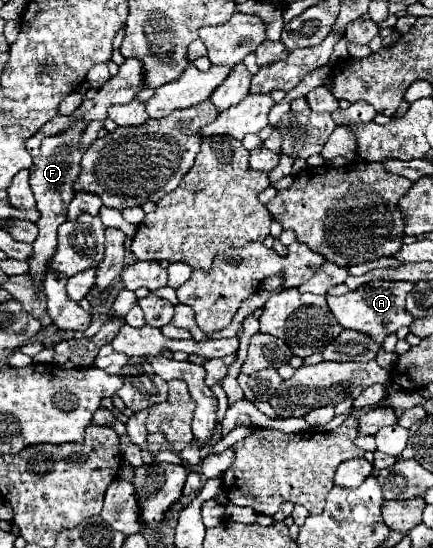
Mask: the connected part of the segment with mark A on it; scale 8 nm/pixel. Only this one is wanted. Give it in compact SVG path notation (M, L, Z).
M372 280L368 284L362 284L354 292L348 292L344 296L330 296L328 306L332 314L336 316L338 324L344 330L358 330L362 334L370 334L374 342L382 346L384 338L394 334L400 326L410 324L414 318L406 312L404 298L414 288L412 282L388 282L388 280Z

